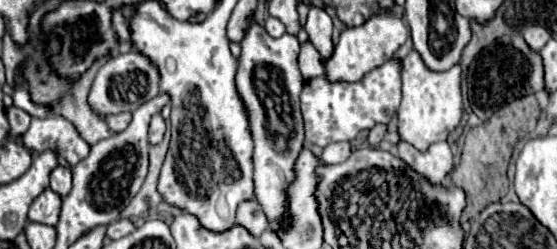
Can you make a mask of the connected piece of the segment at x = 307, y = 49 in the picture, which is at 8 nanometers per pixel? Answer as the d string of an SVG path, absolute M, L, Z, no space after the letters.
M311 41L301 45L301 51L299 51L299 71L301 71L303 79L313 79L313 77L325 75L325 61L319 55L319 51L311 45Z

